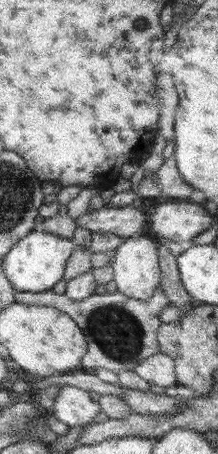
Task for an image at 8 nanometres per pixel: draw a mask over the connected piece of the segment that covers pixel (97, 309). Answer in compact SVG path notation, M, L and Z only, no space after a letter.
M157 285L148 299L126 297L118 290L108 294L94 294L80 301L68 297L66 293L58 294L51 290L42 293L17 291L17 302L24 305L49 305L70 314L76 324L84 331L90 347L82 357L84 369L106 369L118 373L121 369L132 370L138 363L159 353L156 330L161 324L159 313L170 304L164 292Z

